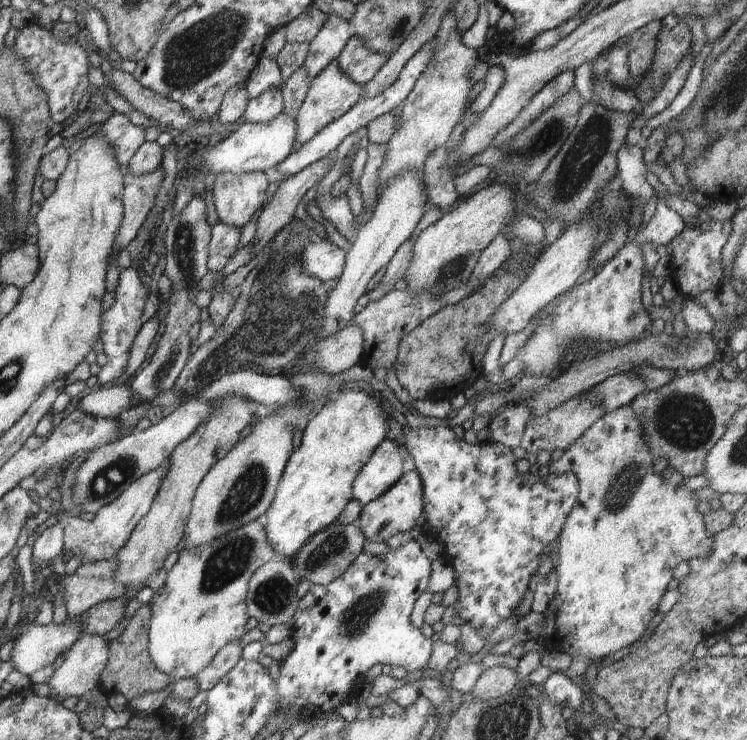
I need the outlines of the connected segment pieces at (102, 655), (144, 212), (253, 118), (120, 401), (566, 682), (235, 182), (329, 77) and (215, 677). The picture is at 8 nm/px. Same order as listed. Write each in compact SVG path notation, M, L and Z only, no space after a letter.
M82 633L82 636L76 640L76 644L73 644L72 648L66 654L63 654L64 662L62 662L62 666L56 668L48 682L50 688L52 688L50 698L58 703L62 703L66 697L70 698L70 696L84 699L85 694L88 694L92 688L97 686L100 674L108 664L108 643L109 641L103 635Z
M162 167L152 174L142 176L132 176L127 171L123 173L124 218L116 231L116 240L112 246L113 254L116 250L124 250L136 238L138 230L154 206L156 192L165 174Z
M266 90L256 98L249 98L244 109L242 121L254 124L266 124L283 112L281 90Z
M126 385L113 387L99 386L87 396L74 400L72 407L77 407L86 414L92 414L103 419L115 418L132 406L132 390Z
M552 672L548 679L541 685L541 690L548 694L549 700L570 710L578 710L583 706L581 687L575 685L566 675Z
M260 171L244 172L244 174L240 174L237 177L231 176L230 172L218 174L212 193L214 195L214 204L219 220L240 229L246 226L250 222L250 218L258 210L262 210L264 200L266 200L266 192L268 192L270 178L269 173Z
M338 58L336 61L330 62L326 68L318 76L313 78L312 84L306 94L304 102L300 105L296 120L296 138L294 138L294 148L292 151L298 150L302 144L306 144L310 138L320 132L320 129L328 126L331 122L338 120L344 116L360 99L364 85L352 82L338 66Z
M232 640L212 659L200 674L195 676L198 686L201 690L208 690L216 686L236 666L236 663L242 659L242 646L240 640Z

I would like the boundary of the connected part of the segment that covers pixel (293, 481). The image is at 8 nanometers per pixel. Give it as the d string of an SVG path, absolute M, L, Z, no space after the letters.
M361 388L358 390L344 389L332 393L314 412L307 427L303 430L300 446L292 451L292 456L289 456L282 480L272 499L272 506L268 508L263 517L268 542L272 544L272 548L276 548L280 556L284 556L284 559L292 560L310 536L330 526L340 516L340 513L344 512L348 502L353 499L352 484L356 476L360 474L364 465L368 464L374 450L386 438L388 420L392 416L400 418L400 412L389 401L386 394L379 390L374 391L379 392L380 396L370 395Z

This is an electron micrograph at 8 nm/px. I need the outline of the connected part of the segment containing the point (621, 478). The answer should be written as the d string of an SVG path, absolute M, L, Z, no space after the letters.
M629 405L616 408L612 412L605 412L600 420L596 420L594 424L576 442L570 444L568 450L564 451L563 456L555 462L550 463L548 468L549 474L564 474L564 472L573 472L577 476L579 493L576 504L572 507L564 528L560 532L558 538L559 560L558 566L555 567L558 575L558 588L552 600L549 601L544 612L544 626L540 630L539 638L542 638L544 649L551 649L558 652L566 652L572 658L606 658L617 657L622 654L624 649L632 646L638 639L644 637L648 630L650 620L654 618L660 606L660 600L667 591L666 588L673 579L674 568L683 562L690 562L694 558L708 558L710 550L712 550L712 536L704 526L702 514L698 512L698 497L696 492L690 492L684 486L684 477L675 475L672 480L668 480L662 474L655 472L653 464L654 456L648 450L648 446L644 444L644 434L642 433L642 426L640 420L636 420L636 412L632 412Z

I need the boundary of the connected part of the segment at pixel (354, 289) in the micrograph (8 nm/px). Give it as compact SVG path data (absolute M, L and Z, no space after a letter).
M404 170L398 176L390 178L379 189L373 215L364 226L359 227L356 240L347 252L344 272L340 275L335 289L329 290L324 308L324 324L318 340L332 336L348 326L348 322L354 318L354 307L358 299L366 292L366 286L370 284L378 270L382 270L390 262L396 250L411 238L428 201L420 170Z

